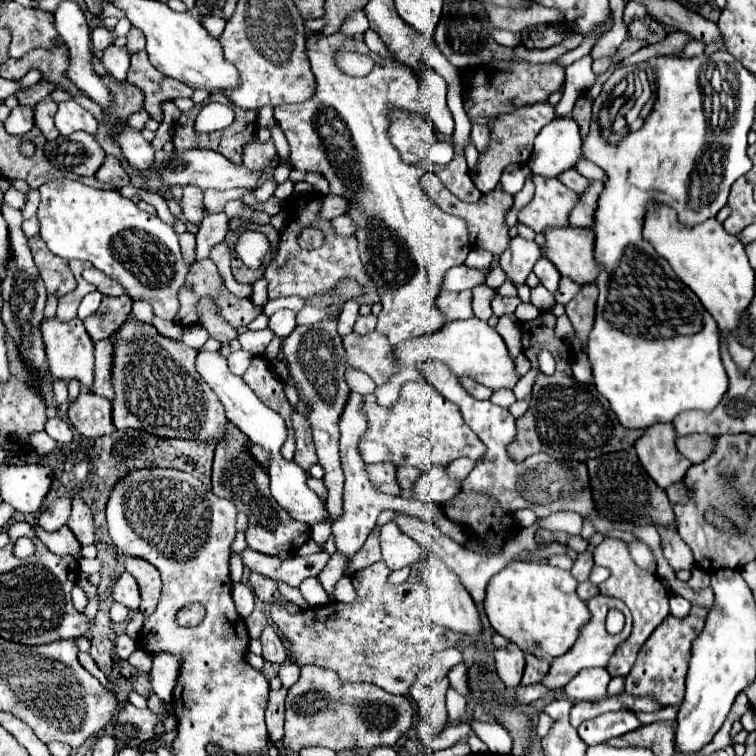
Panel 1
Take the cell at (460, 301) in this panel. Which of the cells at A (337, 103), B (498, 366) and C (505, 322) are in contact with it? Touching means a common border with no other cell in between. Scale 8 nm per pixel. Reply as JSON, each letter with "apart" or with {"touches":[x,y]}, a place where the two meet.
{"A":{"touches":[439,308]},"B":{"touches":[460,319]},"C":"apart"}

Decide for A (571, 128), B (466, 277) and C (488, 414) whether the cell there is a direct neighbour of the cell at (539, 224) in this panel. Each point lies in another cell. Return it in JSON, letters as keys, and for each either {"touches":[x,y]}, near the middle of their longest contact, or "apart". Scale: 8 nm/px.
{"A":{"touches":[544,176]},"B":"apart","C":"apart"}

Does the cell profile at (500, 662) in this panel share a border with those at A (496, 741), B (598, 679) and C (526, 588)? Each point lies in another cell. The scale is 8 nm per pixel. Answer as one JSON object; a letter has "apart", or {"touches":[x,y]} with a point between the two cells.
{"A":"apart","B":"apart","C":{"touches":[518,646]}}

